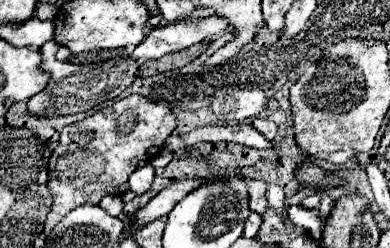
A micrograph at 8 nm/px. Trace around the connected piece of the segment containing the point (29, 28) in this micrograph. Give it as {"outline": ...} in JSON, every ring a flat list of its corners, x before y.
{"outline":[[36,16,18,24,18,48,34,46,42,48,44,42,54,40,54,22,52,20,38,20]]}

